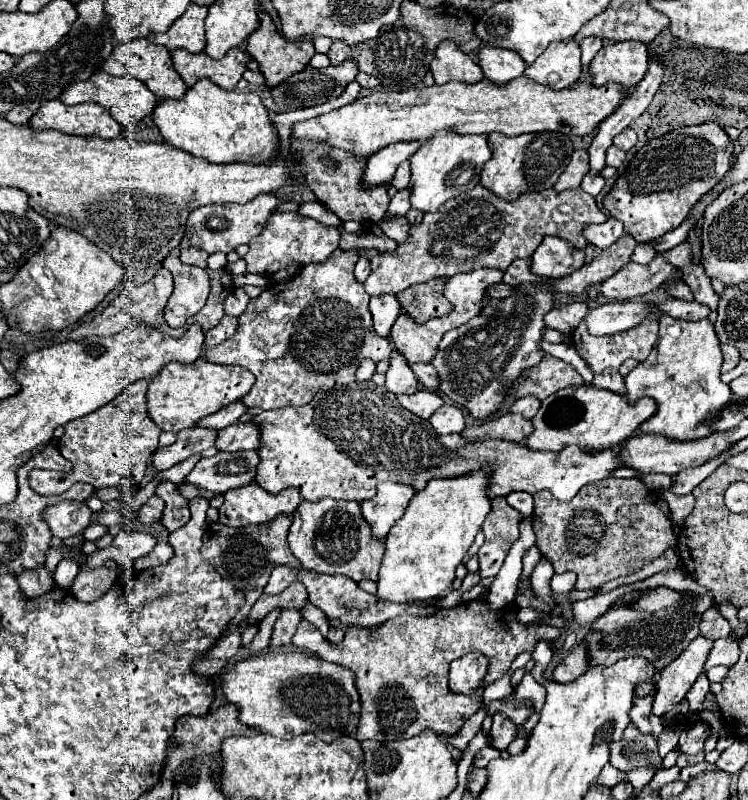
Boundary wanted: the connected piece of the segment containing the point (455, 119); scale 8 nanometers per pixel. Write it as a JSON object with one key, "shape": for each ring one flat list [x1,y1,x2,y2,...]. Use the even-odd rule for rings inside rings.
{"shape":[[486,78,474,84,460,84,460,82,446,82,442,86,434,84,430,88,422,90,406,90,406,92,374,92,362,98,356,98,354,102,332,110,328,114,320,114,318,118,296,122,292,124,290,140,316,140,324,142,332,148,340,148,344,152,350,152,356,158,370,158,378,150,396,144,396,142,426,142,434,134,442,130,450,130,456,134,490,134,500,132,504,136,520,136,528,132,564,132,564,134,576,134,584,136,590,134,624,98,626,88,616,86,614,82,604,86,592,86,590,82,576,82,570,88,564,90,548,90,546,86,540,86,536,82,528,82,528,78,518,78,518,82,508,82,508,86,492,86]]}

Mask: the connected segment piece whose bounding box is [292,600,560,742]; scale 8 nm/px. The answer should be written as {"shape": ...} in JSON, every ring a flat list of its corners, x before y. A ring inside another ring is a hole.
{"shape":[[472,600,426,616,400,614,396,620,374,628,348,628,340,644,328,642,308,620,300,620,292,636,292,646,352,670,362,704,356,738,360,742,388,742,418,736,426,728,436,734,456,734,480,708,482,692,488,682,496,682,508,674,510,664,520,652,532,652,536,642,556,640,558,634,560,630,548,624,522,624,518,620,518,606,514,604,502,610,490,610,486,600],[468,652,486,654,486,680,478,690,474,688,472,694,456,694,448,686,448,666,454,658]]}

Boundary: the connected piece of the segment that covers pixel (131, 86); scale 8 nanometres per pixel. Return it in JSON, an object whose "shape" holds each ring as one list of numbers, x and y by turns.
{"shape":[[102,72,102,84,96,84,94,78,90,80,76,80,72,82,62,94,60,100,64,104,82,104,82,102,96,102,102,108,110,112,114,120,118,120,122,126,138,126,138,122,148,116,156,106,156,96,146,88,144,82,130,78,130,76,110,76]]}

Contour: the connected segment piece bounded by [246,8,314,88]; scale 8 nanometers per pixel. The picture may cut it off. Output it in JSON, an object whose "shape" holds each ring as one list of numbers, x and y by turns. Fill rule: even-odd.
{"shape":[[260,8,258,16,260,16,260,26,250,34,246,50,260,64,260,72,264,74,266,86,270,88,270,86,278,86,280,82,284,82,294,72,304,70,304,66,314,56,314,44,312,44,312,40,288,40,288,38,284,38,276,30,276,26,274,26,274,22,272,22,272,18,270,18,270,14,266,10]]}

